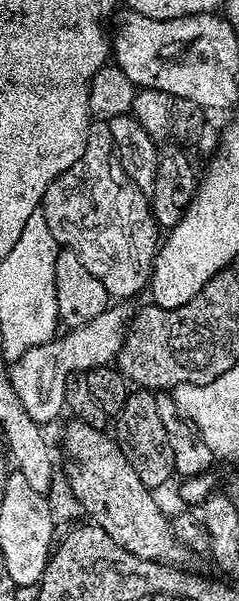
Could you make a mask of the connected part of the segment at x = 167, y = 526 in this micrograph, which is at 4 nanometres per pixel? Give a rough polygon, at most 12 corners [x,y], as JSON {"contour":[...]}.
{"contour":[[65,428],[69,488],[131,554],[188,565],[116,439]]}

